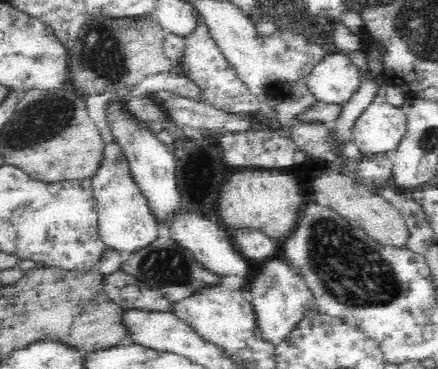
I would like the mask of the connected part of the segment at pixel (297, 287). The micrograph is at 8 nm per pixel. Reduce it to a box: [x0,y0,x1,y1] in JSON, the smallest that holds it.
[246,253,318,345]

